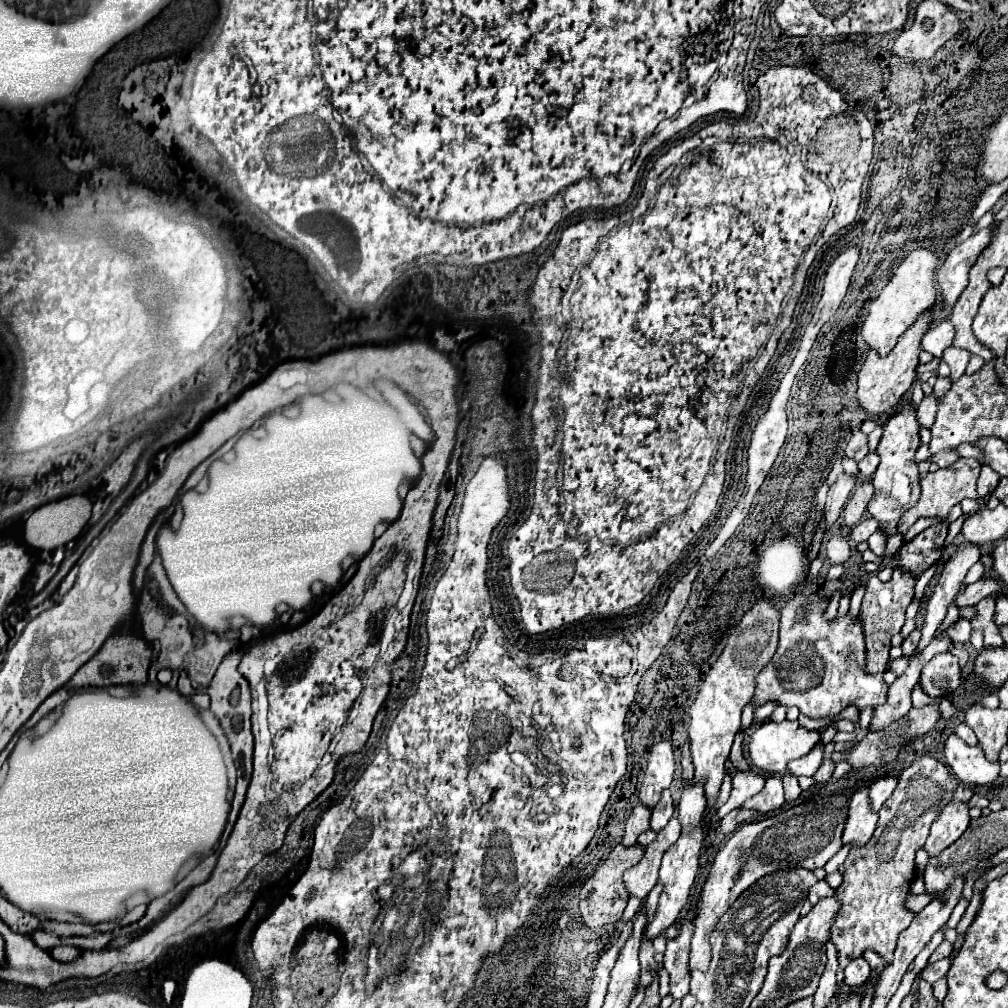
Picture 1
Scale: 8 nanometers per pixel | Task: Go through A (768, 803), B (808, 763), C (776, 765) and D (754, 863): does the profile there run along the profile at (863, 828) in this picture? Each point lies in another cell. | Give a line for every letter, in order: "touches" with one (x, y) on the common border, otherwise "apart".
A: apart
B: apart
C: apart
D: touches (845, 822)

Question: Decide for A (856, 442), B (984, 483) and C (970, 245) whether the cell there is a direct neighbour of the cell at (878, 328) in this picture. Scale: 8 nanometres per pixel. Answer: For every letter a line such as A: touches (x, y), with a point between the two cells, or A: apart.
A: apart
B: apart
C: touches (935, 277)

